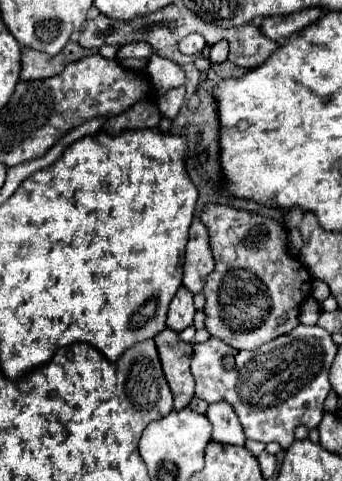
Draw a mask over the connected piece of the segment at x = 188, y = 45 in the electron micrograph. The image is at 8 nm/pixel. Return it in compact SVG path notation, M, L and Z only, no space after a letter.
M191 33L191 35L187 35L187 37L183 37L183 39L179 41L179 51L181 51L183 55L201 53L203 47L205 47L205 39L203 39L203 35L199 35L199 33Z

